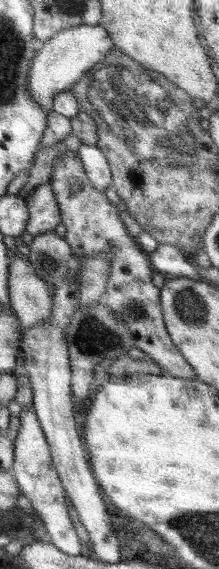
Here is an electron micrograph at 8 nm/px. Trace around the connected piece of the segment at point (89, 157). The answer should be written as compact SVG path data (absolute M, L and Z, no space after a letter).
M82 143L78 153L82 158L82 166L88 180L94 184L96 190L104 193L112 183L112 171L108 164L108 158L98 149L98 146Z

